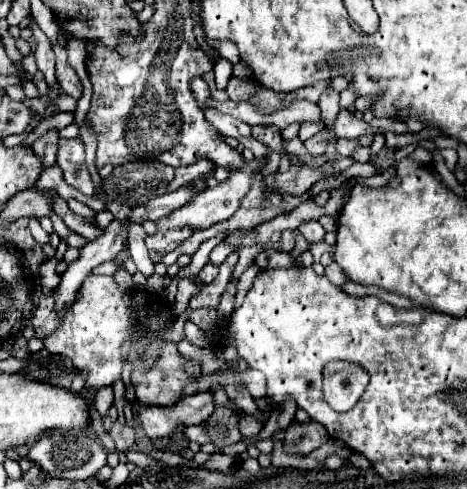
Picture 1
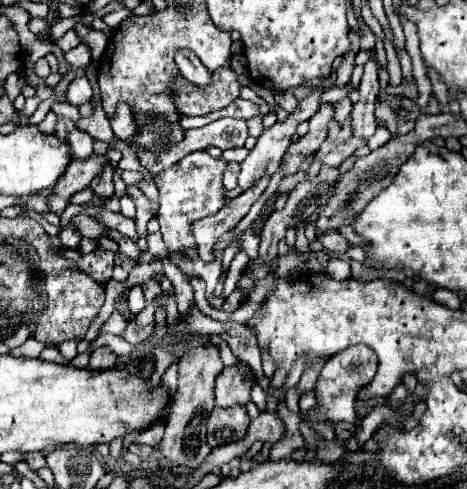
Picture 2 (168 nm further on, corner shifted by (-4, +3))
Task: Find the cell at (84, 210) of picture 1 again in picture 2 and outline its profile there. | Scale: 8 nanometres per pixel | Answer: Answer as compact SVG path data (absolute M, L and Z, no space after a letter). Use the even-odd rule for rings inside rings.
M106 230L106 236L118 244L118 252L120 252L120 254L126 254L128 258L134 258L134 260L142 254L142 252L136 248L136 244L134 244L130 238L126 238L124 234L120 234L118 230Z

